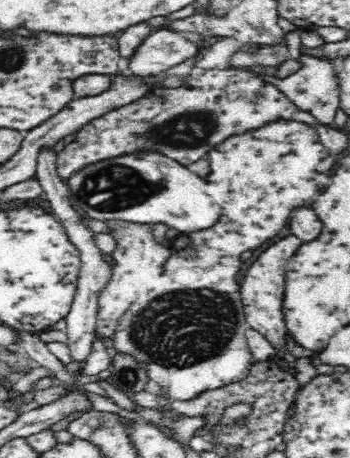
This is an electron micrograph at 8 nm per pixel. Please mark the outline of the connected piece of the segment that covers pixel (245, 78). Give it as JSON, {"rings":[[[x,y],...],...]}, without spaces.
{"rings":[[[194,66],[186,82],[178,88],[153,86],[139,100],[111,110],[84,124],[83,128],[76,132],[75,139],[56,154],[58,174],[60,178],[67,180],[95,162],[109,160],[123,154],[137,154],[143,150],[164,154],[167,158],[172,158],[179,164],[187,166],[207,156],[210,150],[219,146],[223,140],[235,134],[246,133],[247,130],[258,129],[259,126],[265,126],[267,122],[285,119],[304,122],[312,126],[317,124],[318,120],[312,114],[297,108],[285,93],[277,89],[275,85],[266,82],[262,75],[264,75],[263,71],[247,71],[239,67],[205,70]]]}

